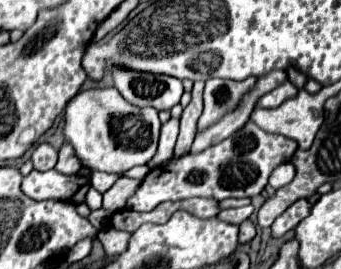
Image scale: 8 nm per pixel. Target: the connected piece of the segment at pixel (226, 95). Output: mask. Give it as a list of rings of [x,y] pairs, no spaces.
[[[247,77],[243,81],[233,81],[233,79],[209,79],[205,83],[205,93],[203,93],[203,115],[199,117],[197,131],[205,131],[207,127],[215,125],[225,113],[233,111],[241,99],[255,87],[257,79]]]

